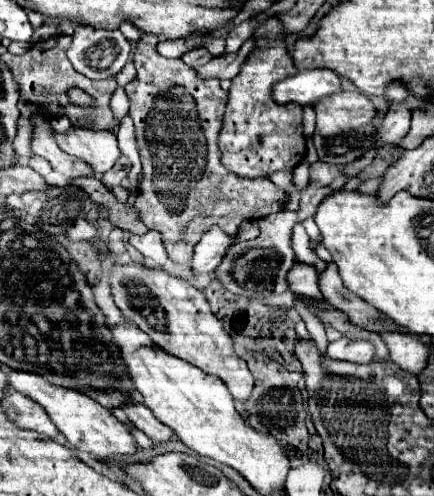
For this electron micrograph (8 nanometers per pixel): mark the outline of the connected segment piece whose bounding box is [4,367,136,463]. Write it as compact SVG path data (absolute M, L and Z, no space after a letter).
M4 367L4 371L8 375L8 387L20 391L22 395L26 395L26 397L34 399L38 405L42 405L48 411L52 423L58 427L58 431L64 433L72 445L86 451L92 459L106 459L108 463L112 463L112 461L120 463L120 461L130 461L130 455L136 453L136 443L134 443L132 435L128 433L128 429L108 409L104 409L100 403L96 403L88 395L84 395L76 389L56 387L56 385L48 383L44 377L40 377L38 373L16 371L10 367Z

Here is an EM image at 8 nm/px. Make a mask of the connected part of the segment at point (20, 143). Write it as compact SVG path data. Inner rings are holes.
M22 101L18 103L20 105L20 121L18 121L18 133L16 133L16 139L14 139L14 151L18 157L22 159L28 159L32 155L30 151L30 115L32 115L32 105L24 105Z

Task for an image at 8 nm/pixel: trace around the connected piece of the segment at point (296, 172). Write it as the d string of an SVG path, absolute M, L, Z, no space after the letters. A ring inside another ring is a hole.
M303 161L293 170L292 181L299 191L310 182L309 165L307 161Z

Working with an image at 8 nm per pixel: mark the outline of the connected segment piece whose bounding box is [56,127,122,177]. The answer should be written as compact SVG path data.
M70 127L56 139L66 153L92 165L96 177L108 171L122 155L114 131L92 131L82 127Z

